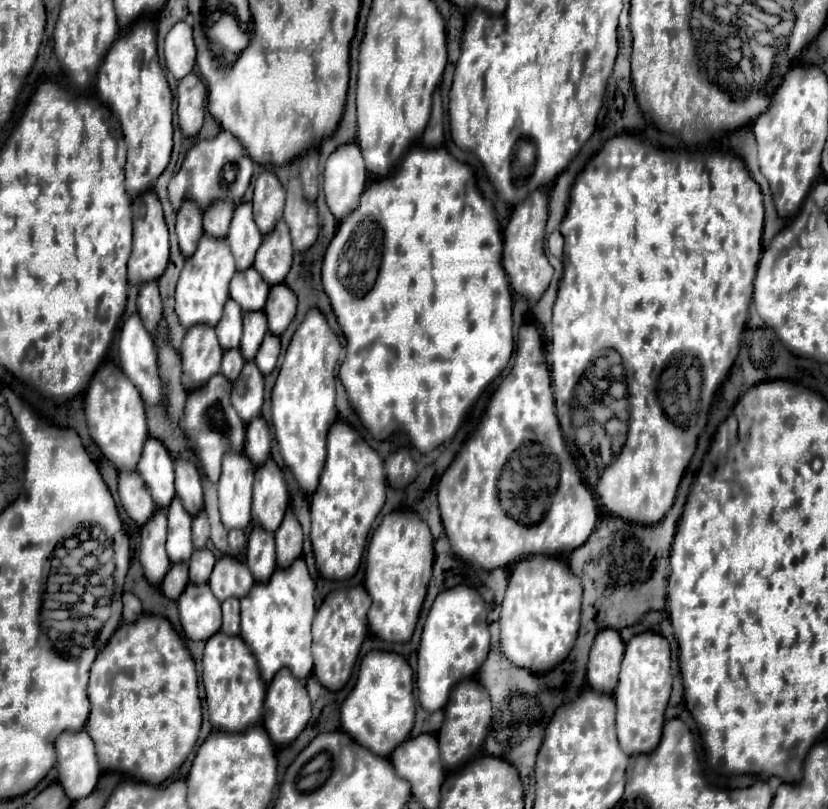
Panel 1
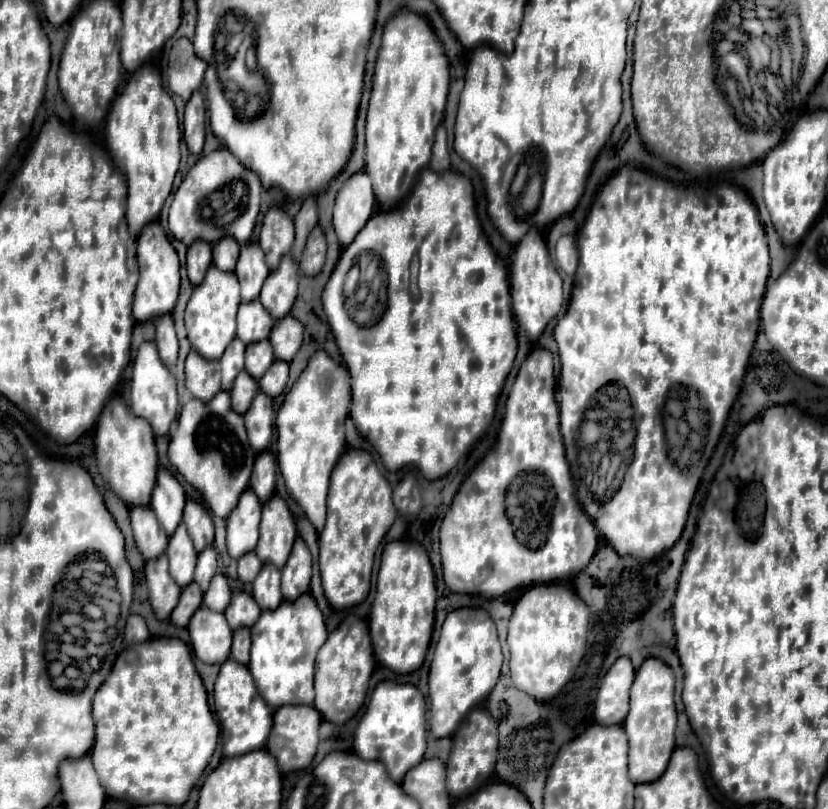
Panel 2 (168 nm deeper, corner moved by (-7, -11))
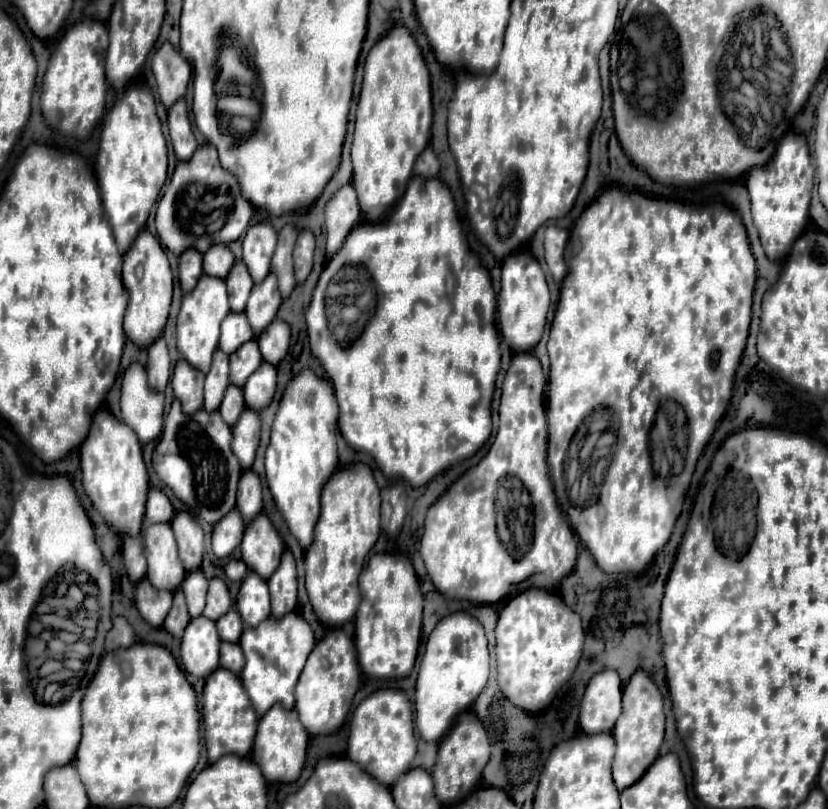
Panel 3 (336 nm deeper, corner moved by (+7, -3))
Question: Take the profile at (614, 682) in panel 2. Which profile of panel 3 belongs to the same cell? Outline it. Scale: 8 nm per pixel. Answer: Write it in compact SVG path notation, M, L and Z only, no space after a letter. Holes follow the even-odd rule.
M615 670L595 674L581 700L579 726L585 734L611 732L621 714L621 680Z

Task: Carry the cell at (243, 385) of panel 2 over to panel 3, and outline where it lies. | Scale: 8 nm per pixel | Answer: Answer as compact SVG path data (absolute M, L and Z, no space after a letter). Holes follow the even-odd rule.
M229 386L227 392L225 392L225 398L223 398L223 402L221 402L221 408L219 408L225 424L235 426L235 422L239 420L239 416L241 416L243 410L245 410L243 390L237 388L237 386Z

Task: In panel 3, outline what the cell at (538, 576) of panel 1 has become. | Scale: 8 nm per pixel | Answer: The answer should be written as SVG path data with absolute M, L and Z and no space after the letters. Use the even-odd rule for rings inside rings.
M529 588L513 596L499 612L497 634L497 682L503 696L527 714L547 708L565 682L573 676L583 652L583 626L559 594Z

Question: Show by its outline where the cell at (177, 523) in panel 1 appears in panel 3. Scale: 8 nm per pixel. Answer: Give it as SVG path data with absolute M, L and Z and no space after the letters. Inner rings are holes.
M151 524L143 536L147 556L147 580L155 590L177 590L185 580L185 570L177 554L171 524Z

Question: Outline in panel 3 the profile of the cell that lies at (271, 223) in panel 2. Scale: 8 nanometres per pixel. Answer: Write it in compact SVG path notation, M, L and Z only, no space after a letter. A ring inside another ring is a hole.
M269 222L255 224L243 238L243 262L255 284L261 284L271 272L271 256L277 246L277 232Z

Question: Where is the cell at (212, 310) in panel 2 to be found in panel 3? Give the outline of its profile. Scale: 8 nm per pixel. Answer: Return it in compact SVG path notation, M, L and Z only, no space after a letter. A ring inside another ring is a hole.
M203 274L201 280L197 282L197 288L183 296L181 312L177 318L177 350L195 370L199 370L203 374L209 372L213 352L217 350L219 326L229 312L231 310L229 310L227 288L225 288L225 280L221 280L221 278L213 278L213 276Z

